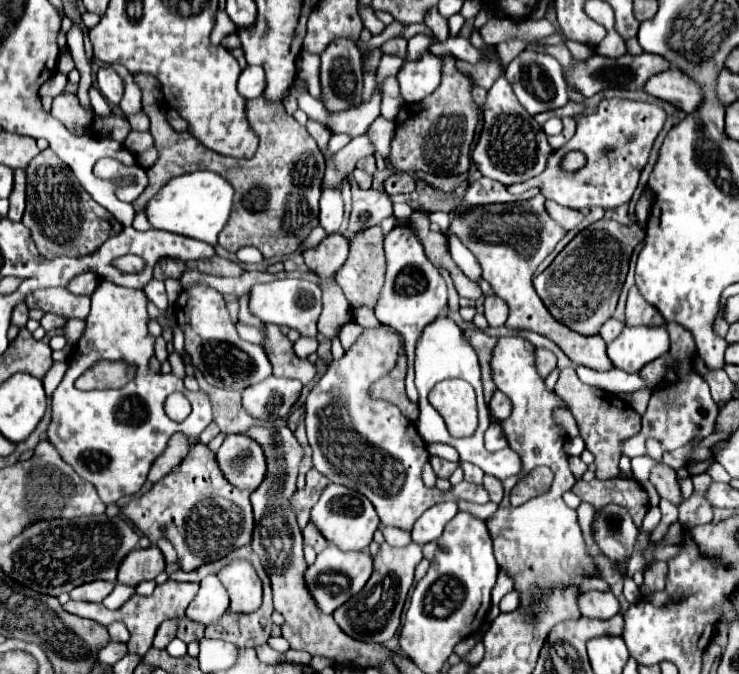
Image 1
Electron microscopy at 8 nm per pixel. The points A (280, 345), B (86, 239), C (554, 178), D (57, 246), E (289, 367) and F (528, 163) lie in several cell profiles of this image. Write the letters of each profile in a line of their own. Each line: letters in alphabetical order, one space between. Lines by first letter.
A E
B D
C
F

